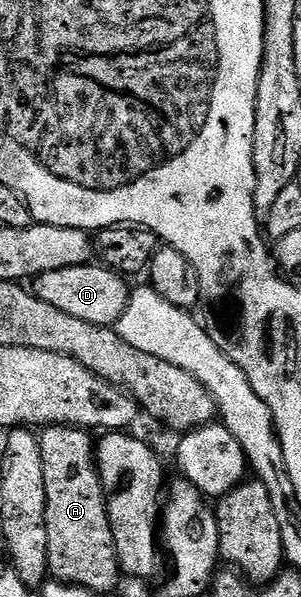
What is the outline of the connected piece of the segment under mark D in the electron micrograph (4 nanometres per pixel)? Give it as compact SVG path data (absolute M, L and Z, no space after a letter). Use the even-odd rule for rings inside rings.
M95 263L83 264L66 270L50 270L50 274L35 277L34 295L42 302L50 302L50 306L58 306L58 310L70 314L70 318L107 328L119 325L120 317L129 311L127 283L129 281L121 273L110 268Z

